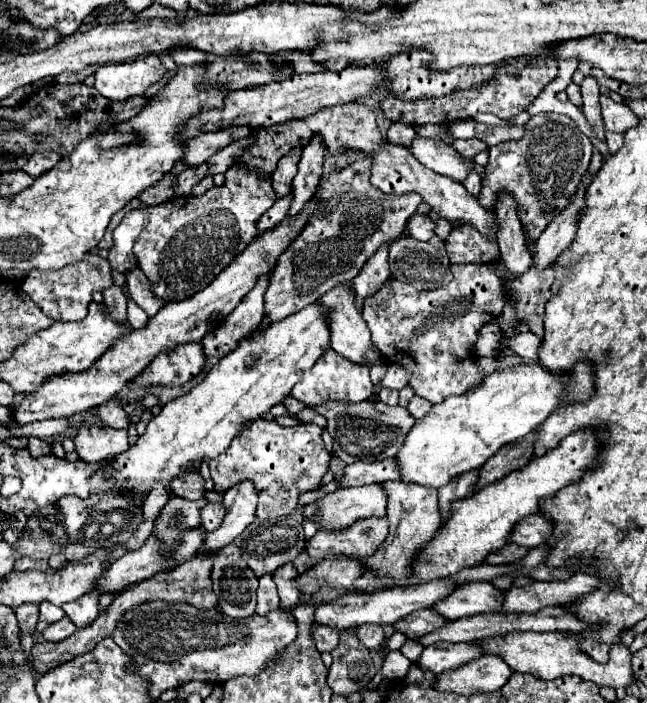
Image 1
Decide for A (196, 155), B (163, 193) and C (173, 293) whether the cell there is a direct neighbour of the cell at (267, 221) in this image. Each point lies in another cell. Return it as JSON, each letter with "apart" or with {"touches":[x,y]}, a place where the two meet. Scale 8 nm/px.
{"A":"apart","B":"apart","C":{"touches":[264,214]}}

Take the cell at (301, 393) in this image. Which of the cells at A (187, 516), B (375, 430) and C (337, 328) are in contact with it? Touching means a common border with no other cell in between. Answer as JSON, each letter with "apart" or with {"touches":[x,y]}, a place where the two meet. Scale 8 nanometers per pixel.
{"A":"apart","B":{"touches":[341,401]},"C":{"touches":[349,360]}}

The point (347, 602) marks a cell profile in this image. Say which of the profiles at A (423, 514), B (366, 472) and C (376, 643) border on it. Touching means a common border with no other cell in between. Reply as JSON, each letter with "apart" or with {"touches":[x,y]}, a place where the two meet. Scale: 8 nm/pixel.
{"A":{"touches":[367,593]},"B":"apart","C":{"touches":[367,622]}}

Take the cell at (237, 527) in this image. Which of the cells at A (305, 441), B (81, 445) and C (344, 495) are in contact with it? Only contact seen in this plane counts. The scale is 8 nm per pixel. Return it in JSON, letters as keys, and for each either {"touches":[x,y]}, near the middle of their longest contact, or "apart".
{"A":{"touches":[254,487]},"B":"apart","C":"apart"}

